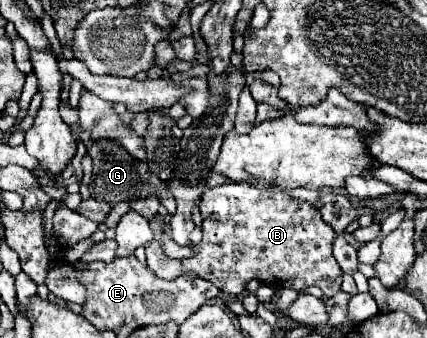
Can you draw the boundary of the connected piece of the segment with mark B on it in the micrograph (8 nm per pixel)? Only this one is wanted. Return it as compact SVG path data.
M243 180L243 182L225 182L217 188L209 188L201 198L201 212L203 212L203 240L195 246L195 256L189 260L171 260L163 252L162 225L164 218L155 215L149 220L155 238L145 246L147 252L147 266L159 276L159 278L177 278L183 272L197 272L201 278L213 282L221 292L239 296L243 294L243 286L257 278L259 282L265 282L273 288L293 288L297 292L303 290L303 286L319 286L327 298L335 296L341 286L341 268L337 260L331 254L331 246L335 240L335 232L329 224L321 220L321 214L307 204L305 200L293 198L289 190L281 190L277 186L265 186L257 188L255 184Z

